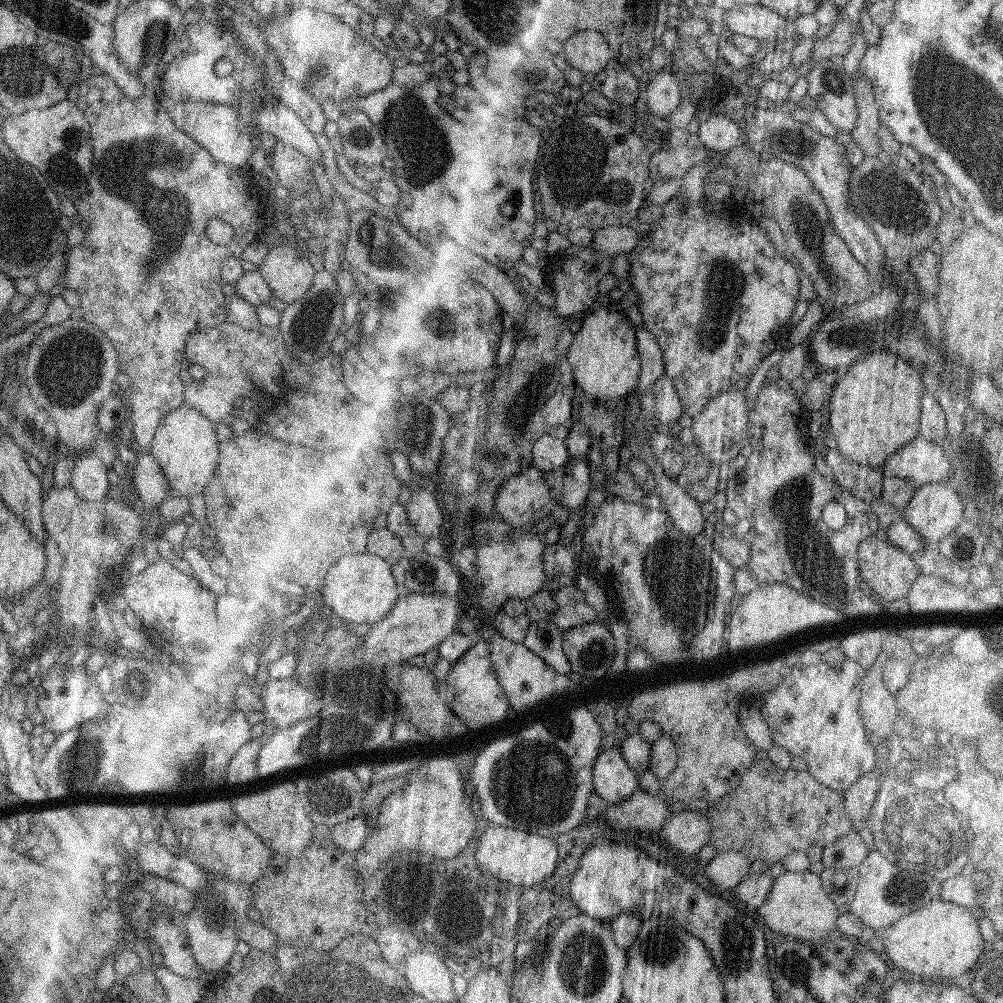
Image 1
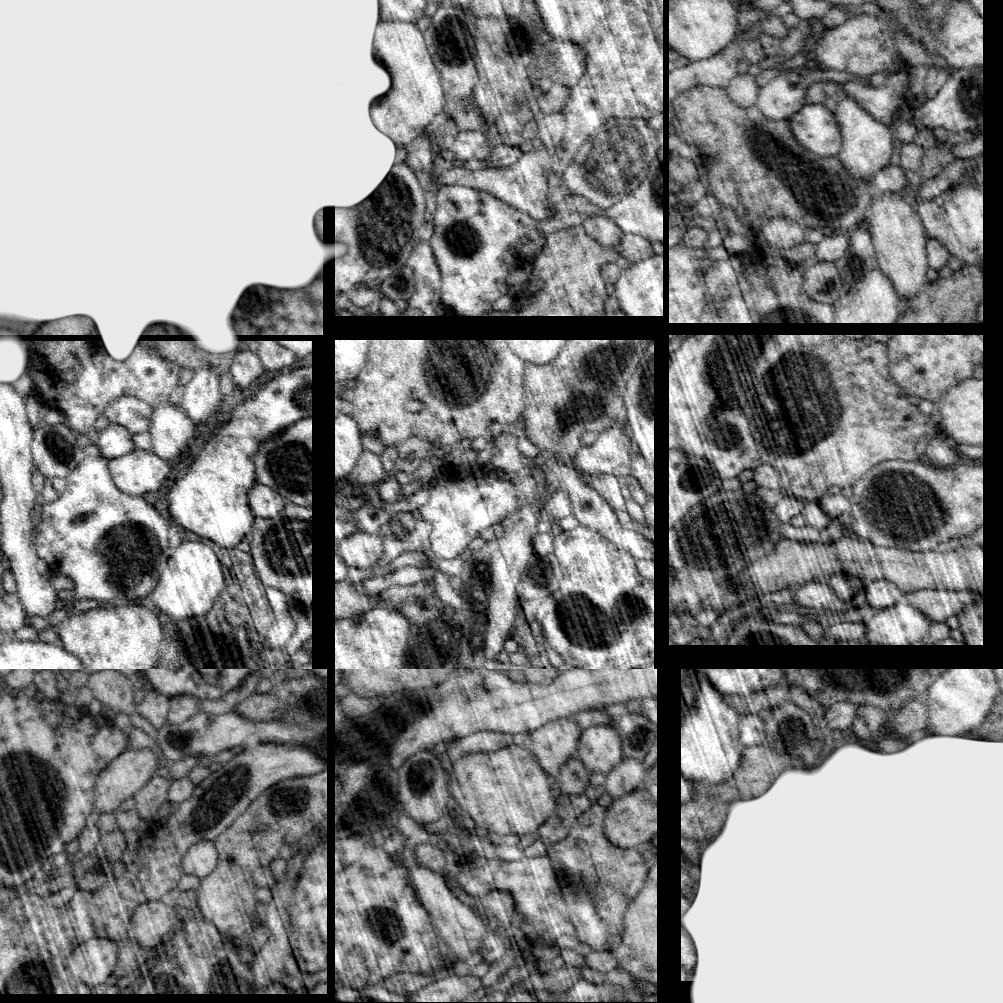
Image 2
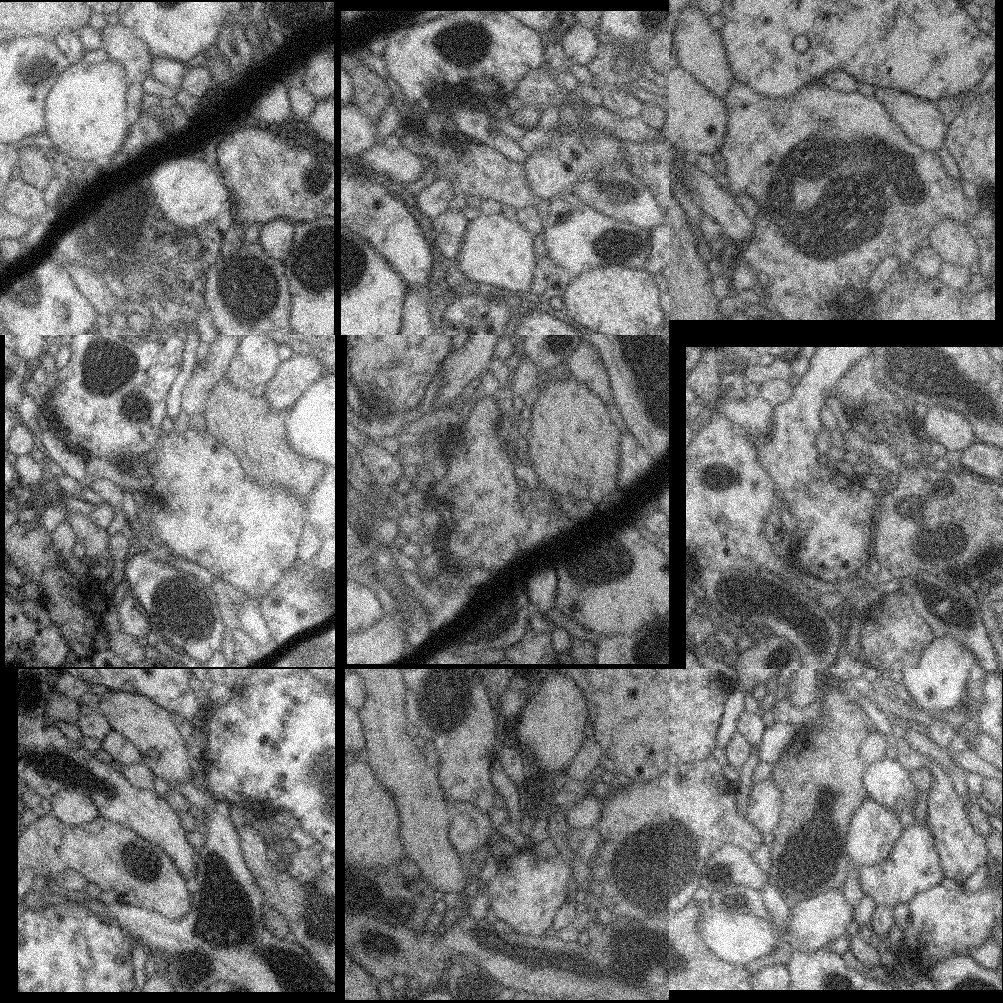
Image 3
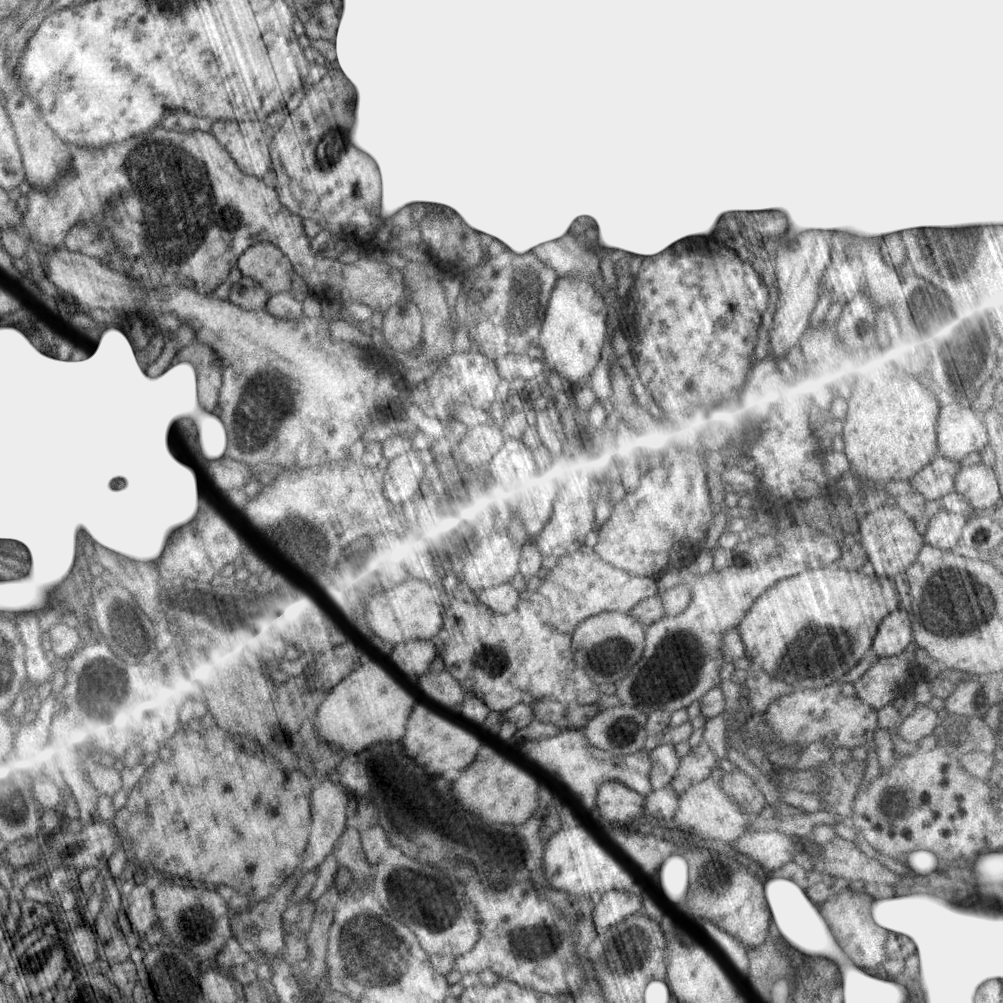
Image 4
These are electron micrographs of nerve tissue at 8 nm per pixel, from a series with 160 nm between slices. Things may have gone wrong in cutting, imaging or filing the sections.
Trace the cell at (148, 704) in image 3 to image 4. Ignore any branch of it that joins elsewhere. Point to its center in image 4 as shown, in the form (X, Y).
(804, 251)

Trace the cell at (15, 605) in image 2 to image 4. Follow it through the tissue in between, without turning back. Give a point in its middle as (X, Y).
(443, 693)

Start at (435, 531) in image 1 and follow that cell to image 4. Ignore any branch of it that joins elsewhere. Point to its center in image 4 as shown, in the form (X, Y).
(403, 478)

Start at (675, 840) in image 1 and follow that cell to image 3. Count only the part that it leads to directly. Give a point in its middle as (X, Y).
(399, 166)

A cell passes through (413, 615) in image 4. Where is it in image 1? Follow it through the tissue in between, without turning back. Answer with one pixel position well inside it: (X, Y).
(361, 588)

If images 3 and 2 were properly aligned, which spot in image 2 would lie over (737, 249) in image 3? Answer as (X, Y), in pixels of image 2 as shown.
(808, 493)

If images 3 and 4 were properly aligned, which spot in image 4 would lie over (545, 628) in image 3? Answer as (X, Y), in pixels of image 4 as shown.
(889, 668)

